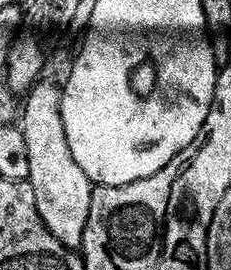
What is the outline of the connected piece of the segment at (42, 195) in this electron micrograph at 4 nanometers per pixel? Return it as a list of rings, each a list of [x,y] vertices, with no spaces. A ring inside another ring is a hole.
[[[41,81],[27,92],[22,107],[22,130],[26,137],[26,149],[30,153],[30,177],[28,182],[34,189],[34,201],[38,201],[38,213],[62,241],[62,245],[73,249],[83,248],[86,225],[90,221],[90,201],[94,184],[82,173],[82,165],[74,161],[70,153],[70,141],[66,141],[66,129],[62,125],[62,91],[47,81]]]

